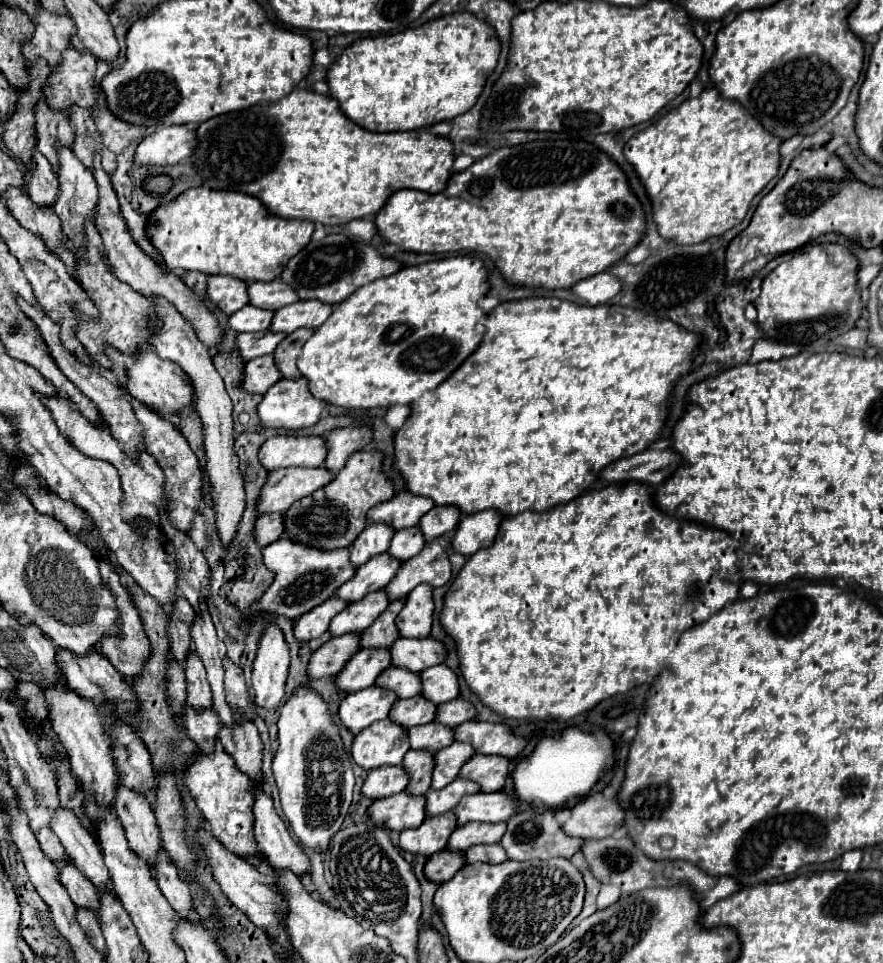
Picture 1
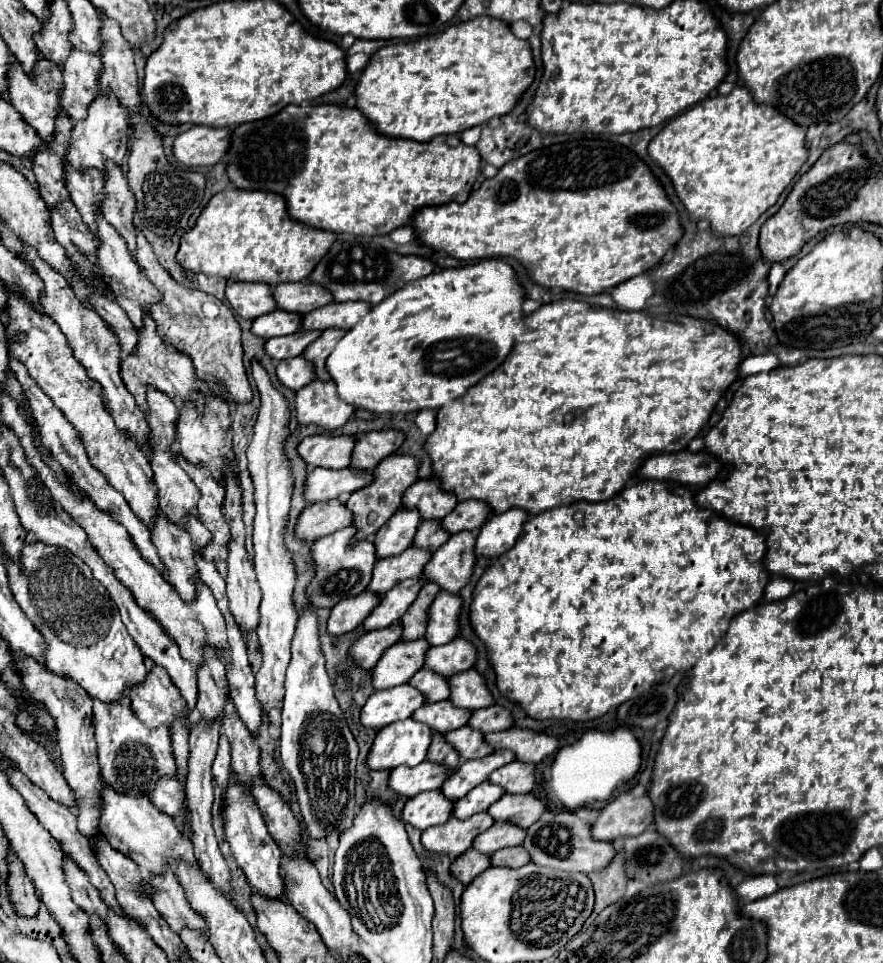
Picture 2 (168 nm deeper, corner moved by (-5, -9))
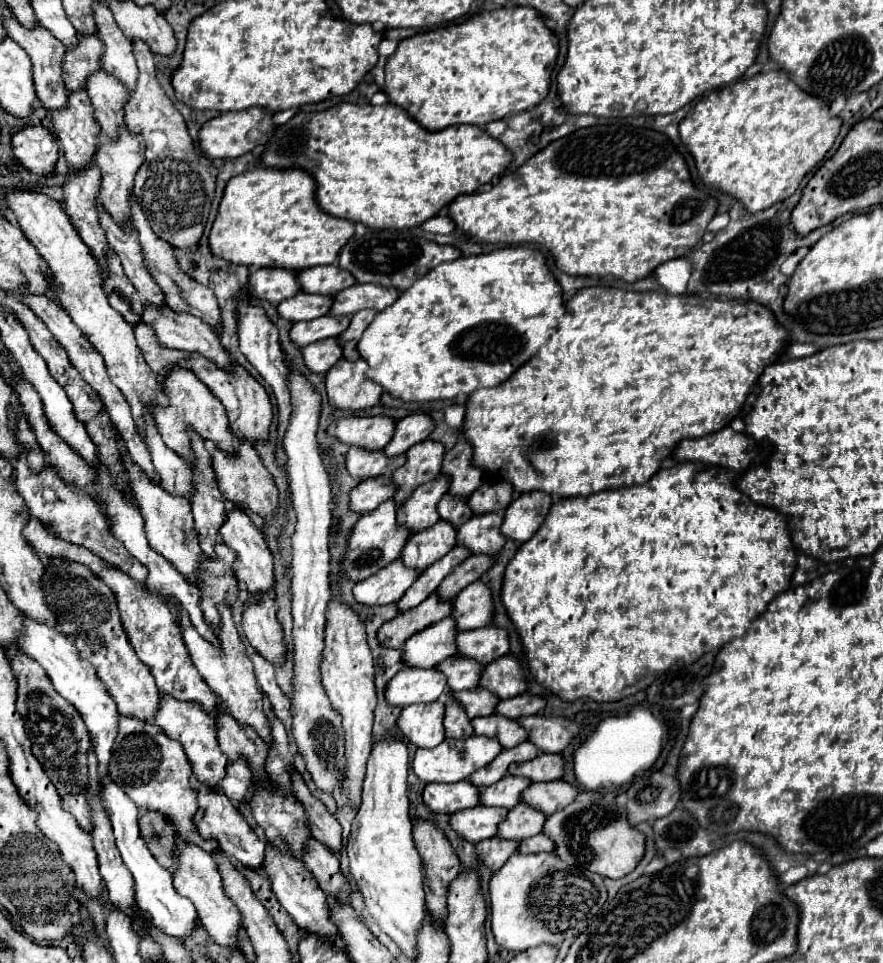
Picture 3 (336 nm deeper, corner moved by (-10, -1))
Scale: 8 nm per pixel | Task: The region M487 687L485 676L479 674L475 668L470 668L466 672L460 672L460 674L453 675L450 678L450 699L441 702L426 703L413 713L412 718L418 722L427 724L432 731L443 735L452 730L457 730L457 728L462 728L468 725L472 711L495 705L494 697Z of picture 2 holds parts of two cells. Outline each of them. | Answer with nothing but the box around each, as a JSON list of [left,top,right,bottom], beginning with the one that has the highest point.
[[450,668,495,711],[413,699,472,735]]

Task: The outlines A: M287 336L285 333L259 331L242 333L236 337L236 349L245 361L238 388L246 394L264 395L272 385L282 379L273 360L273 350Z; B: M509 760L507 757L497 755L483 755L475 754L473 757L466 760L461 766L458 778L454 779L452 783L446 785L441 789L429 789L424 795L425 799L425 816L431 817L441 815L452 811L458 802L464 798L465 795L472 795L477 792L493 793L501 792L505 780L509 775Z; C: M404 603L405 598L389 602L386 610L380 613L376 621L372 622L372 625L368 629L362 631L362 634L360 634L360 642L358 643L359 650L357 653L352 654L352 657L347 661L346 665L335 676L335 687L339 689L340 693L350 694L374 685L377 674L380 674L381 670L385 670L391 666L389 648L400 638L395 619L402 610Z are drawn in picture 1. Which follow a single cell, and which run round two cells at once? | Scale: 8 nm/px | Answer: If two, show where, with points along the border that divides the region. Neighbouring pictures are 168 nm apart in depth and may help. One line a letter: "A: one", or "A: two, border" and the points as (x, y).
A: two, border (272, 354), (263, 354), (245, 361)
B: two, border (458, 778), (463, 777), (472, 780), (479, 787), (480, 791)
C: two, border (359, 650), (362, 648), (386, 648), (388, 650)

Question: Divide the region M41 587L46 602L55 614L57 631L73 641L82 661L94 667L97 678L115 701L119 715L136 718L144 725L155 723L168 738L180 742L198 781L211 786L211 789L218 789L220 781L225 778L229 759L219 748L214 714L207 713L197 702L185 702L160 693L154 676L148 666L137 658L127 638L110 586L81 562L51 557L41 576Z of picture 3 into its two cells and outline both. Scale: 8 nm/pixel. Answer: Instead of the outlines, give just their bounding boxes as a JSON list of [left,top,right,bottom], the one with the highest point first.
[[41,557,161,725],[154,693,229,789]]

